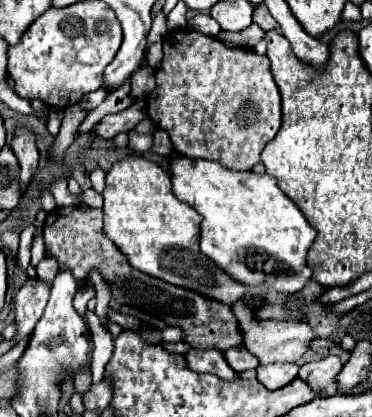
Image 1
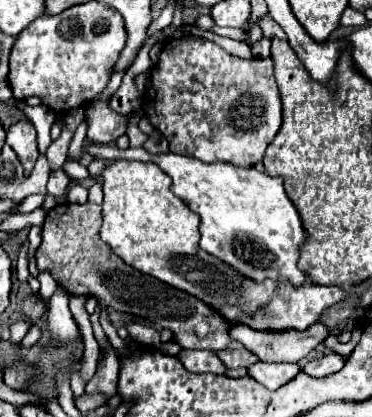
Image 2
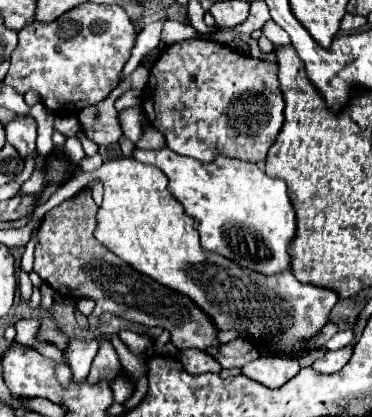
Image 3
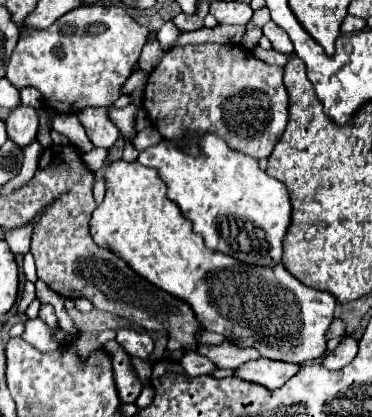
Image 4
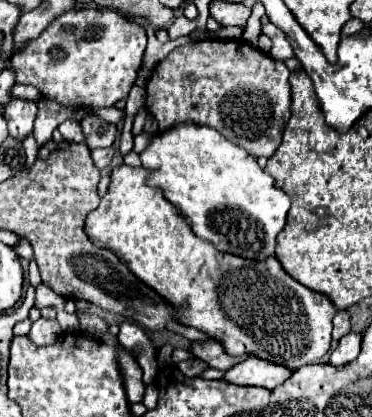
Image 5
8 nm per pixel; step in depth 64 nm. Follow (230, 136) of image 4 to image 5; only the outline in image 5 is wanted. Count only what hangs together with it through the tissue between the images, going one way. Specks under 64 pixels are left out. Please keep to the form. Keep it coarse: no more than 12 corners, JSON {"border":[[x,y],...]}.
{"border":[[242,40],[172,50],[146,84],[166,132],[192,122],[270,158],[290,70]]}

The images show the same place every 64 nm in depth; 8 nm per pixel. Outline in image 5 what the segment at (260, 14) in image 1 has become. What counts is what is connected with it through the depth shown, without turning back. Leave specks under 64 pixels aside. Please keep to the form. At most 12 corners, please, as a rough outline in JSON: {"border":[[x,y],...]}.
{"border":[[272,22],[261,32],[272,40],[276,60],[292,58],[292,46],[278,26]]}

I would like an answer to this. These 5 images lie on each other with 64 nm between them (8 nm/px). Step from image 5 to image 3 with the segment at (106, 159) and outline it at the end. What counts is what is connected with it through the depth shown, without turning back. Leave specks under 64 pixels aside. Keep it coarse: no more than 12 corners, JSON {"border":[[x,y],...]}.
{"border":[[102,154],[80,160],[84,172],[94,172],[104,162]]}

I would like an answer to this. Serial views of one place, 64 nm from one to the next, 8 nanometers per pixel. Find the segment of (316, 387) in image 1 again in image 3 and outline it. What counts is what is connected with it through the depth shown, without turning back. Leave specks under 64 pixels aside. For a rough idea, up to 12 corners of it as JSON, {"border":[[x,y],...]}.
{"border":[[352,344],[326,352],[310,368],[322,374],[342,370],[352,356]]}

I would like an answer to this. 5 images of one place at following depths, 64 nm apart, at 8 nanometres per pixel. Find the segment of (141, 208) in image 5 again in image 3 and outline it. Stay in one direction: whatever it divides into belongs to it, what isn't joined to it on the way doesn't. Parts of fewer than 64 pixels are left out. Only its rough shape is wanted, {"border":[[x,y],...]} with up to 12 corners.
{"border":[[104,162],[96,240],[220,330],[298,354],[336,292],[202,250],[156,166]]}

